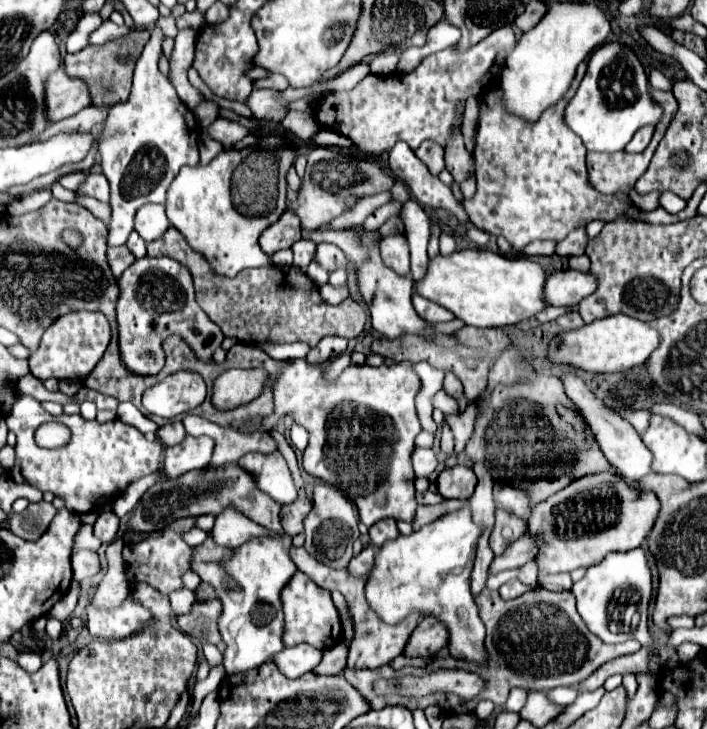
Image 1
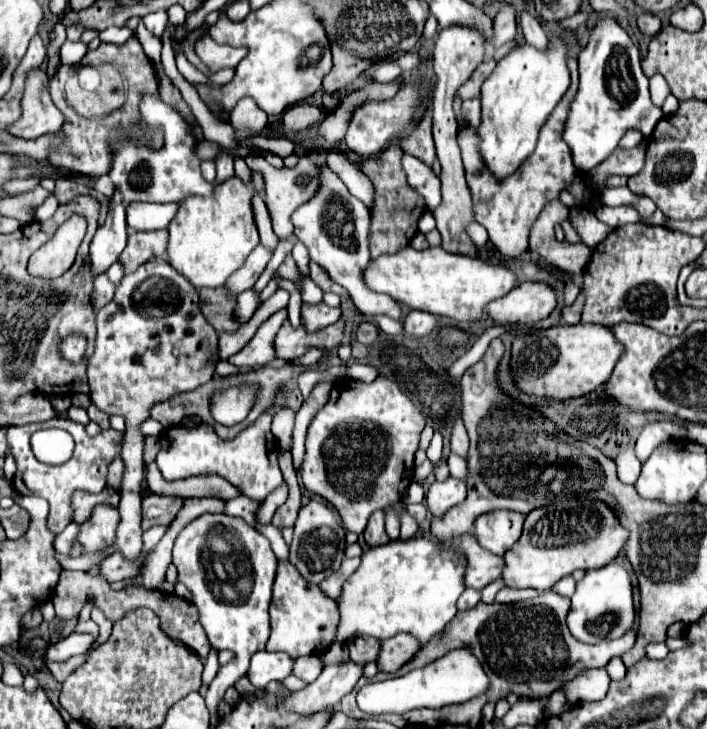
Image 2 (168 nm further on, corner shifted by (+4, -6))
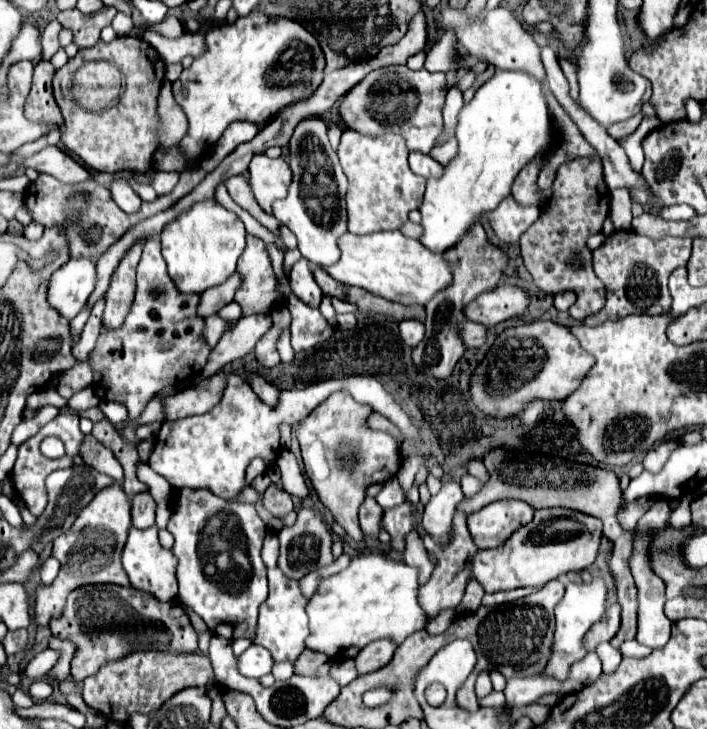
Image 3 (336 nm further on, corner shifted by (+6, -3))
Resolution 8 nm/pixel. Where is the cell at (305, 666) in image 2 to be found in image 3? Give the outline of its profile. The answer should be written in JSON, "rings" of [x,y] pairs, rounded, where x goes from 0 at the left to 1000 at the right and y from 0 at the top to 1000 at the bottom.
{"rings":[[[396,908],[396,911],[390,911],[390,914],[385,916],[388,933],[405,933],[405,930],[410,930],[413,925],[416,925],[416,911],[410,911],[410,908]]]}

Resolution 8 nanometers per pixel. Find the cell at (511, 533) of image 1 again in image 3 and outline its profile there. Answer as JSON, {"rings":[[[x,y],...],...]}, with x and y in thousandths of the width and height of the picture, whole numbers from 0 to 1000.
{"rings":[[[704,686],[662,708],[662,727],[676,752],[713,746],[733,724],[744,722],[755,697],[738,686]]]}

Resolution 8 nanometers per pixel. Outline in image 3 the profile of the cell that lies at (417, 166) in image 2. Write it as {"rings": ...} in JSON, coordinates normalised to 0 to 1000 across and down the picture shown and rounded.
{"rings":[[[580,209],[580,230],[583,236],[600,244],[620,244],[625,239],[625,228],[614,222],[608,211],[597,211],[597,209]]]}

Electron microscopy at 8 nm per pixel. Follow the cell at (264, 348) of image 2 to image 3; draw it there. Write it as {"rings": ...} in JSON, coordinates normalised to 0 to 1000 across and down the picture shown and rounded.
{"rings":[[[306,513],[297,521],[286,521],[277,529],[252,535],[229,549],[232,573],[252,576],[274,568],[289,568],[294,560],[308,554],[317,535],[317,516]]]}

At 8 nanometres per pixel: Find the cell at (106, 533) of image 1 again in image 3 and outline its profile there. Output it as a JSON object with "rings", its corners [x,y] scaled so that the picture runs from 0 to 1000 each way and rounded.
{"rings":[[[158,664],[156,669],[139,675],[139,680],[133,680],[133,686],[122,697],[116,697],[99,730],[82,735],[74,749],[74,763],[85,771],[85,787],[71,804],[57,801],[51,807],[48,850],[54,859],[68,859],[71,850],[88,845],[93,818],[105,807],[122,801],[170,801],[170,804],[184,801],[170,771],[181,724],[184,724],[184,689],[178,675],[167,664]]]}

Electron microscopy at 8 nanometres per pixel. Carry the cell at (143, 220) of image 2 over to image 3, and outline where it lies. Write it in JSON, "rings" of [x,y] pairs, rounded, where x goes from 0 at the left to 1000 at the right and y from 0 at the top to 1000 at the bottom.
{"rings":[[[164,244],[158,252],[156,252],[156,263],[158,263],[158,272],[161,277],[181,294],[187,291],[195,291],[198,288],[198,269],[187,261],[187,255],[181,252],[178,244]]]}

